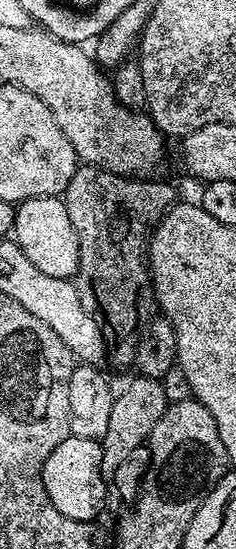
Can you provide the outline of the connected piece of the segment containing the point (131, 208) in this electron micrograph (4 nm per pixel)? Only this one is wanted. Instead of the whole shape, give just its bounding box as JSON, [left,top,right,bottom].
[62,164,178,367]

